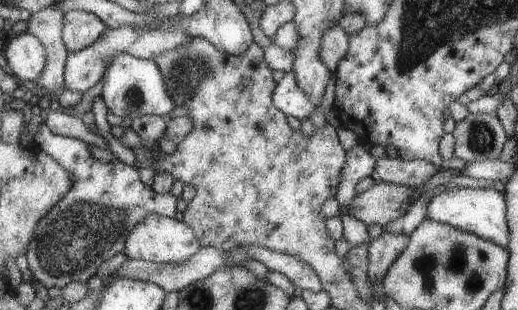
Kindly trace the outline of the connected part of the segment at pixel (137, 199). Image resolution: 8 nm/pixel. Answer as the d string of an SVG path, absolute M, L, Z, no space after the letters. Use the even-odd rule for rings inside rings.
M45 115L43 122L35 138L35 145L54 157L54 160L68 171L73 186L70 187L69 194L41 222L37 235L26 254L34 279L46 285L48 289L58 287L62 290L71 282L86 284L91 277L97 274L102 263L114 258L117 254L122 254L130 233L147 216L155 214L174 218L179 198L170 192L168 194L154 192L152 186L149 187L142 183L138 168L124 165L118 159L111 163L100 161L91 155L90 147L81 140L54 134L46 123Z

